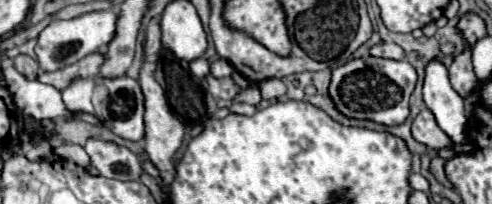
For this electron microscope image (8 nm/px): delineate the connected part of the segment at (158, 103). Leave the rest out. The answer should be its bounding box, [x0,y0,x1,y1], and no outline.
[140,18,184,186]

